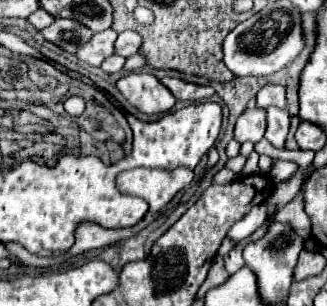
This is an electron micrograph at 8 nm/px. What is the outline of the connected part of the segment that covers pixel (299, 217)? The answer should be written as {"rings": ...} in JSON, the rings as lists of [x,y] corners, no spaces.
{"rings":[[[299,191],[293,200],[278,211],[274,220],[292,226],[297,234],[306,240],[311,236],[311,222],[303,208],[303,195],[301,191]]]}

